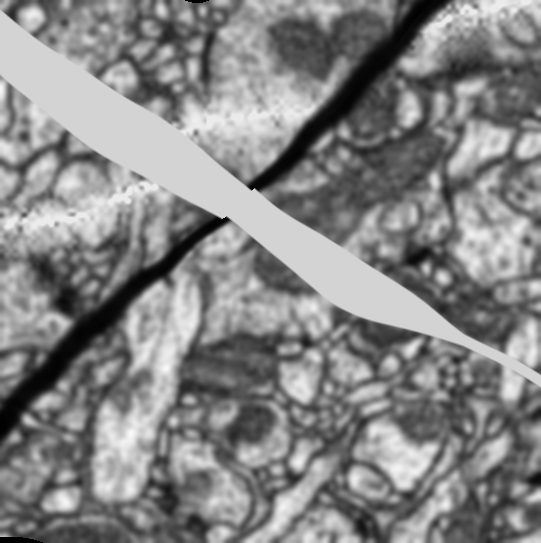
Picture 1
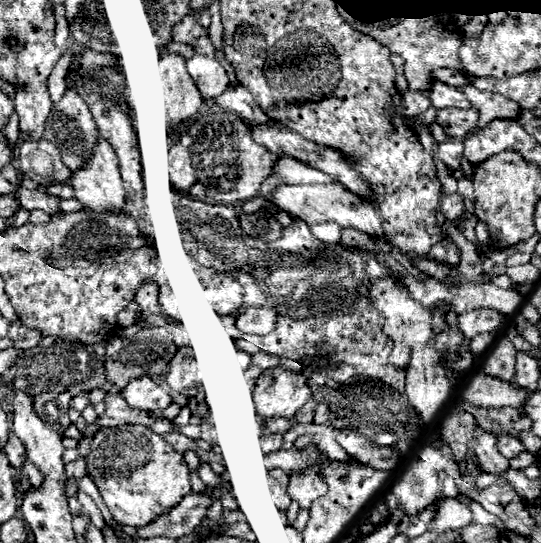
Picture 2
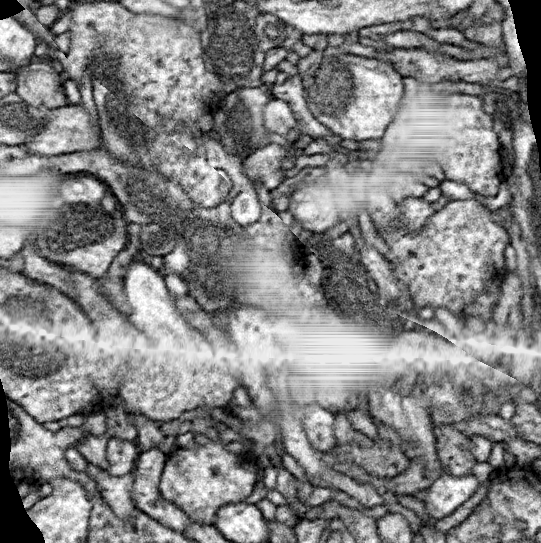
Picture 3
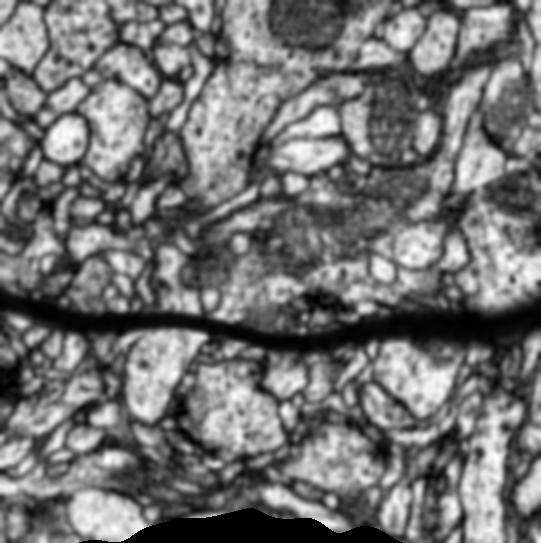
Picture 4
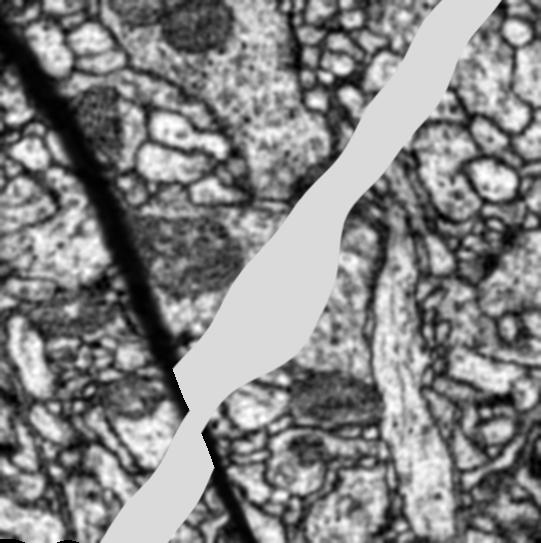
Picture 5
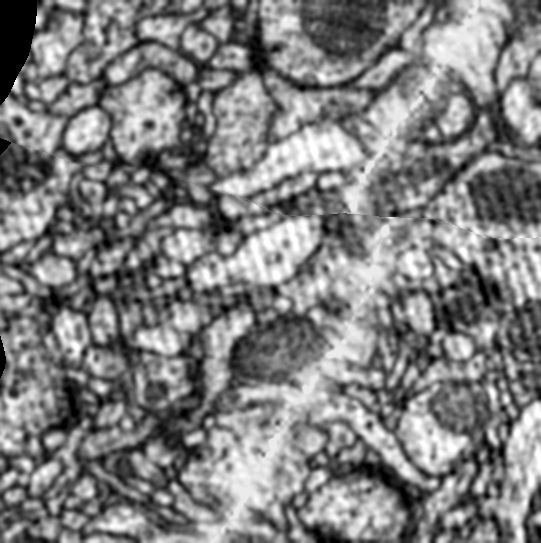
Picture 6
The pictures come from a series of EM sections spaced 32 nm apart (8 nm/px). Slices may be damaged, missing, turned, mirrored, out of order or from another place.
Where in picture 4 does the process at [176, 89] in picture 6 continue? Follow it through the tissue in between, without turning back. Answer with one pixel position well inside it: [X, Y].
[117, 116]

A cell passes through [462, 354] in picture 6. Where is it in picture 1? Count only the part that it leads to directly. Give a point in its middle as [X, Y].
[391, 365]

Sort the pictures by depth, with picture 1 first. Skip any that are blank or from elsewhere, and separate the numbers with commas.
1, 5, 4, 2, 3, 6

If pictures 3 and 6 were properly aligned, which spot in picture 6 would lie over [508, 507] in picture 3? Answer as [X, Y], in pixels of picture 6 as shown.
[37, 386]

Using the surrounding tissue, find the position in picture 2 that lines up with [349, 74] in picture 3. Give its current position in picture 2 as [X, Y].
[114, 475]

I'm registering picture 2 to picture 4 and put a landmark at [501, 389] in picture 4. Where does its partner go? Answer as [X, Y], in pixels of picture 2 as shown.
[46, 495]

